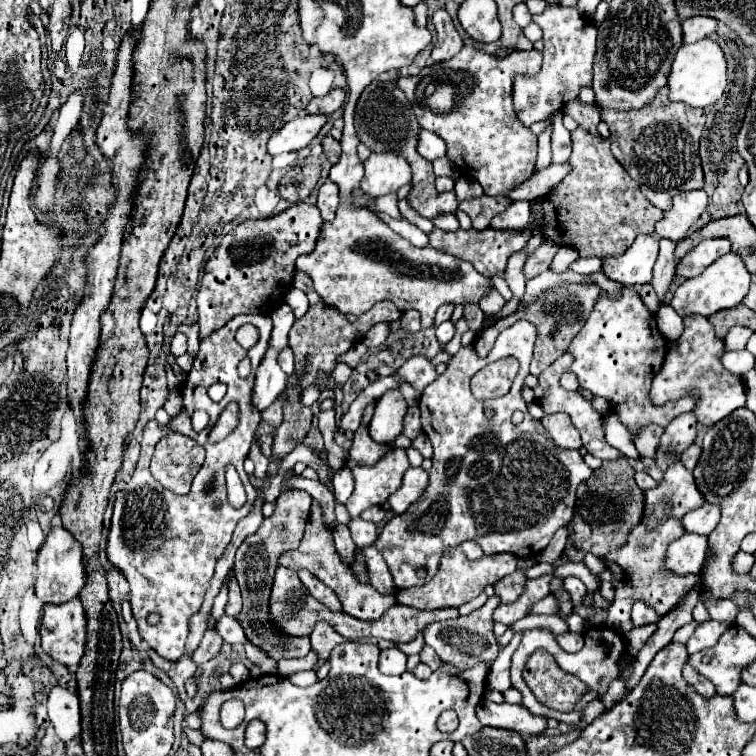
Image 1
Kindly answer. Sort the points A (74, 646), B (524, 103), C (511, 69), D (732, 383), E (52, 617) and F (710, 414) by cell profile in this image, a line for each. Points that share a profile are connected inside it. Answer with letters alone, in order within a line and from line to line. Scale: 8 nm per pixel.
A E
B
C
D F

